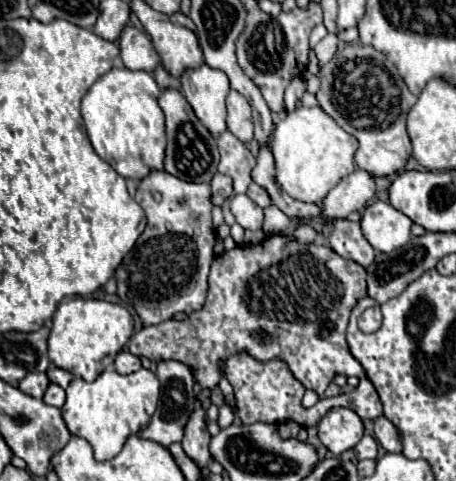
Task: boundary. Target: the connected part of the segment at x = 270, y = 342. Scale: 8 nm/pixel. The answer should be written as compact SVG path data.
M288 233L270 235L258 245L242 245L218 255L212 261L208 281L208 299L200 311L192 313L186 321L168 319L160 325L144 327L130 339L128 351L138 357L148 357L154 363L158 363L160 359L184 361L204 389L214 389L218 385L218 361L242 351L250 353L254 359L260 361L282 357L288 363L290 371L296 375L296 379L306 389L316 391L320 397L324 395L336 373L346 377L356 375L358 379L366 377L362 365L352 357L346 343L350 311L358 301L358 293L364 293L366 297L366 269L362 265L338 257L338 253L334 253L326 245L300 245Z

